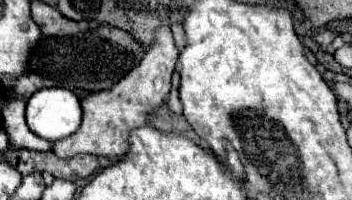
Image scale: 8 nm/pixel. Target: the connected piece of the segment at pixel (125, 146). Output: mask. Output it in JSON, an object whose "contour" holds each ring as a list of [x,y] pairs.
{"contour":[[[159,28],[155,42],[149,46],[143,60],[117,84],[109,90],[101,90],[89,94],[81,100],[83,122],[71,138],[63,138],[63,142],[53,144],[53,152],[59,158],[73,158],[77,154],[95,154],[119,160],[129,150],[129,134],[131,130],[145,126],[149,114],[159,110],[165,104],[165,98],[171,90],[171,74],[175,70],[179,50],[173,42],[173,34],[169,28]]]}

